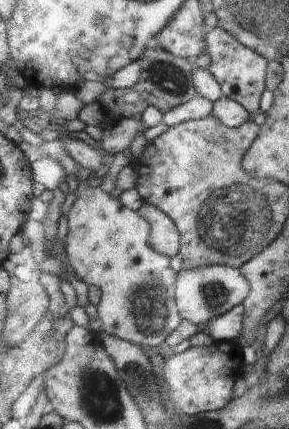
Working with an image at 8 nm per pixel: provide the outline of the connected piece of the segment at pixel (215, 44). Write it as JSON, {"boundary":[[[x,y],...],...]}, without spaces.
{"boundary":[[[219,26],[210,29],[207,38],[205,38],[204,52],[210,58],[208,71],[219,82],[222,96],[236,100],[246,109],[249,109],[249,112],[260,113],[259,100],[262,92],[266,89],[268,60],[251,48],[237,42],[227,30]]]}

